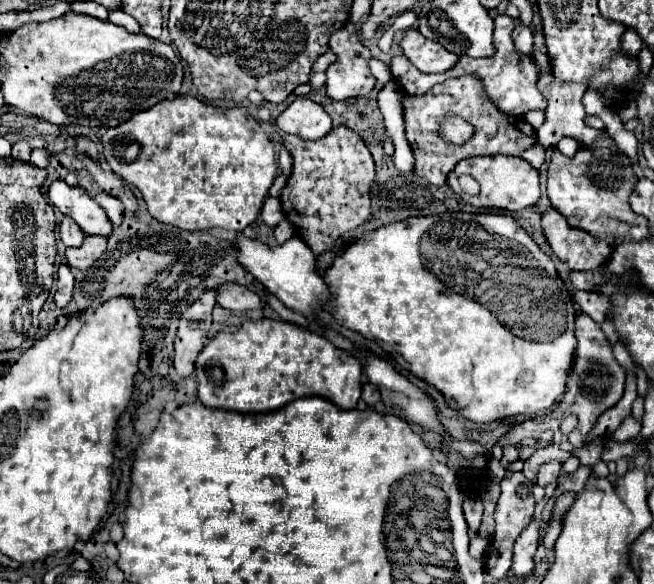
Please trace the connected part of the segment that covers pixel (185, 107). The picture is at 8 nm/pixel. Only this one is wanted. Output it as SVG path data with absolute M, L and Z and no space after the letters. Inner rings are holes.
M179 95L137 113L127 123L109 129L101 143L111 171L143 193L151 217L187 231L211 227L237 233L243 231L257 219L267 191L277 177L273 143L269 141L261 123L255 121L245 107L213 107L191 95Z

